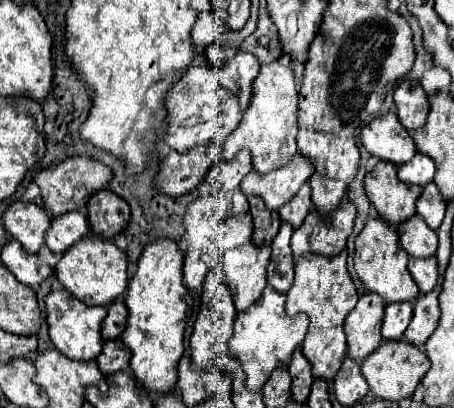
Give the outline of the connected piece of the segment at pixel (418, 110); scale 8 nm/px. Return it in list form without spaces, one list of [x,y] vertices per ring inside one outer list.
[[[402,81],[394,91],[394,101],[398,109],[398,119],[408,131],[416,131],[424,125],[430,103],[420,81]]]

